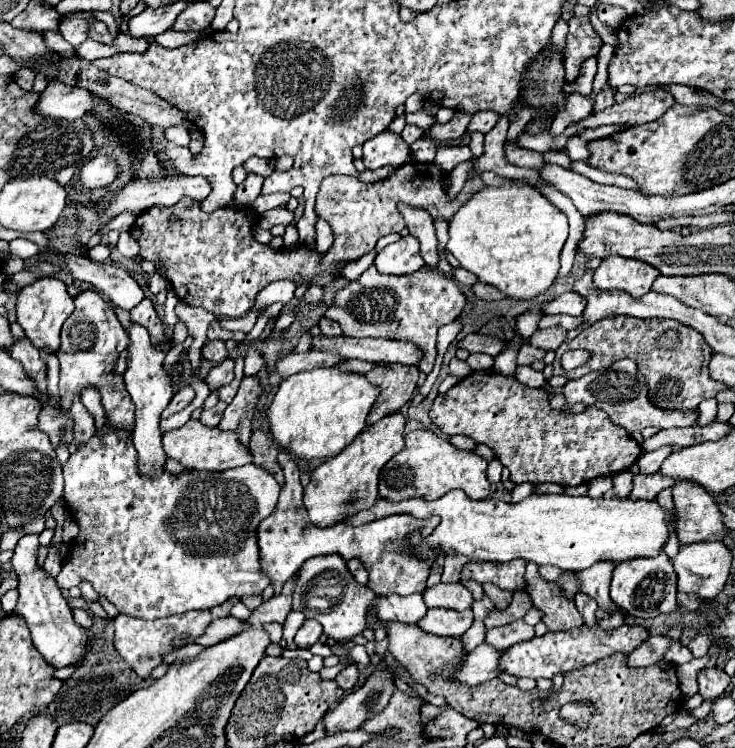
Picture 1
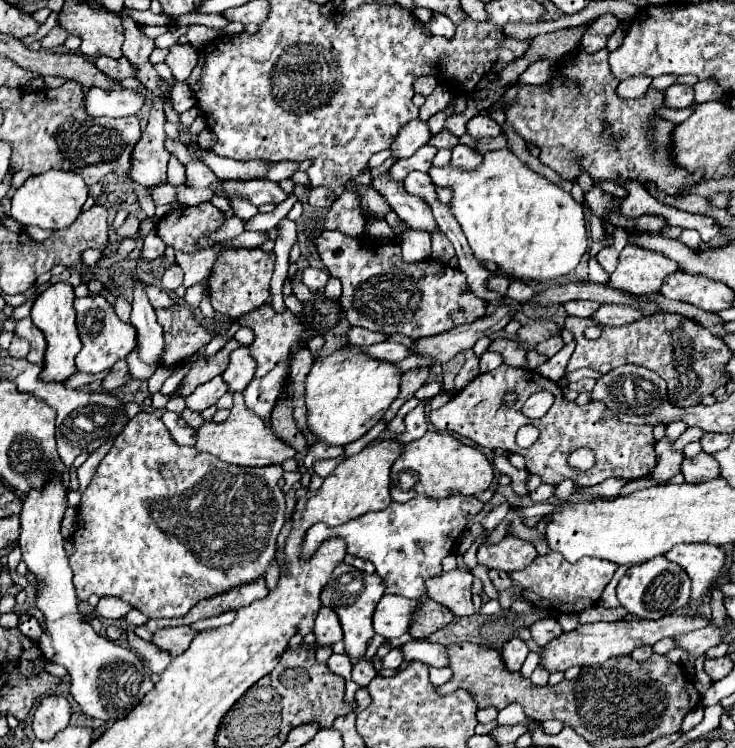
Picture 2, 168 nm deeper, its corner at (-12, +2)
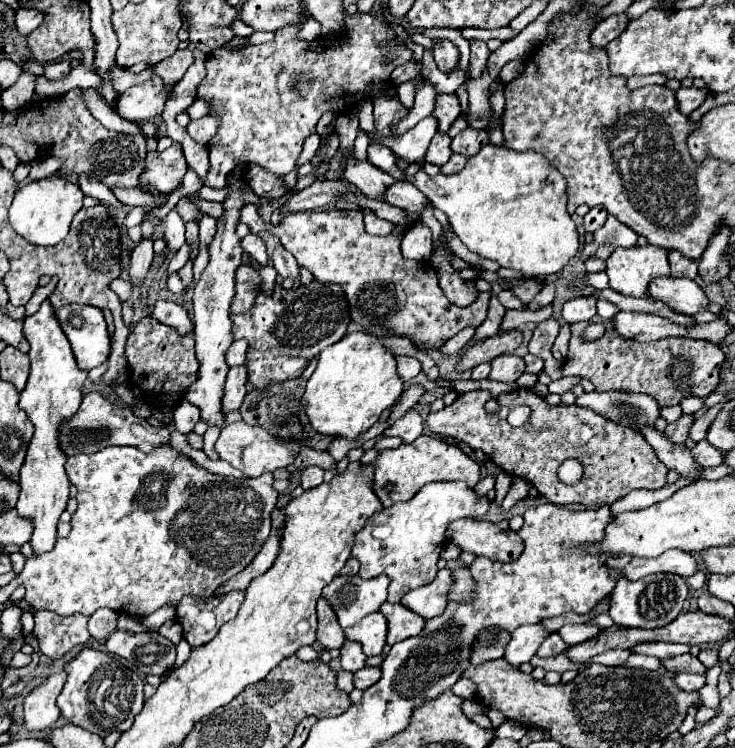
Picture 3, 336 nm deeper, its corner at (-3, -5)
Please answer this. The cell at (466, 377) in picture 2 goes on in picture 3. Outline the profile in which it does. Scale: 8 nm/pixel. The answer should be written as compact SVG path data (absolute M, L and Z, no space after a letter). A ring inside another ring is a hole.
M467 328L467 330L461 330L455 338L451 338L449 342L445 342L443 344L443 348L439 350L441 354L445 354L445 356L453 356L453 354L459 354L459 350L469 342L469 338L473 338L473 334L475 334L475 328Z

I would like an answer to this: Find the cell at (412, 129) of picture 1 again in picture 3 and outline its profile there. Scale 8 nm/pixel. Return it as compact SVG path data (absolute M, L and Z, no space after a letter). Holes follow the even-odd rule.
M437 94L435 100L435 114L439 132L447 132L457 116L461 116L461 106L457 94Z

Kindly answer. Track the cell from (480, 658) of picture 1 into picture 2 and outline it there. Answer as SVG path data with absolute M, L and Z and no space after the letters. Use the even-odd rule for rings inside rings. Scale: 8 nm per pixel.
M520 637L508 641L508 643L504 645L504 649L502 649L504 663L506 663L506 667L508 667L510 671L520 671L520 667L522 667L522 663L524 663L524 659L528 657L528 653L530 653L530 649L528 649L528 645L524 643L524 639L520 639Z

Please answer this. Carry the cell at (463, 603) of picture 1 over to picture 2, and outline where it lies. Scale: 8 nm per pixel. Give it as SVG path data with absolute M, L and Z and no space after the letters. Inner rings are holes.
M456 567L452 571L444 571L438 577L428 579L426 585L426 595L440 605L448 607L456 617L466 617L474 615L474 605L472 605L472 573L466 567Z

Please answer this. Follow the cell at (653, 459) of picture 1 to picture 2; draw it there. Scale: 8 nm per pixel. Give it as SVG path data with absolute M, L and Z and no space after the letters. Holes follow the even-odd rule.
M688 427L688 429L674 441L674 447L676 447L676 449L684 449L688 443L700 441L702 435L704 435L704 431L700 431L700 429L696 429L696 427Z

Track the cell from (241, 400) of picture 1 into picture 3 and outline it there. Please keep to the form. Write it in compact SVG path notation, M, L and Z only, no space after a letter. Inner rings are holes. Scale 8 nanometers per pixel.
M313 280L309 286L297 286L295 290L275 286L273 296L259 294L255 306L247 314L237 314L231 322L233 336L251 342L245 362L249 368L247 390L251 392L267 388L273 382L299 378L313 356L345 336L349 326L349 310L341 286Z

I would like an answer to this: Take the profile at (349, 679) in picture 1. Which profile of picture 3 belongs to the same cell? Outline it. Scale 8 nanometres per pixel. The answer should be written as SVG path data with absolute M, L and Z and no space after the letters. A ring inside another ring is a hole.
M365 666L353 674L353 686L359 690L367 690L371 684L375 684L381 678L381 670L373 666Z

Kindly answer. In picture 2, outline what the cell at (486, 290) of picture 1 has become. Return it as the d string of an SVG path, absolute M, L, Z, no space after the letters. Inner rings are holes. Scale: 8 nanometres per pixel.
M520 281L510 283L508 297L510 297L512 301L516 301L516 303L524 303L524 301L528 301L532 295L534 295L534 291L532 291L532 287L530 287L530 285L520 283Z

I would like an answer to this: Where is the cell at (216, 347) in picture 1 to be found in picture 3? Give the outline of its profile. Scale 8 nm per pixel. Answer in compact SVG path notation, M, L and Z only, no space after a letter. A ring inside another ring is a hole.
M235 366L229 370L227 374L227 382L225 382L225 394L223 394L223 400L221 400L221 406L223 406L223 412L229 412L229 410L237 410L247 394L245 390L247 386L247 366Z

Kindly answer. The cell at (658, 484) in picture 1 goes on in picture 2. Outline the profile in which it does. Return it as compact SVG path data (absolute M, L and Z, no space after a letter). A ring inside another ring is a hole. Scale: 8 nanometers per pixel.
M668 437L656 441L658 465L656 465L656 469L652 471L652 475L650 475L656 483L668 483L670 477L680 471L684 453L682 453L682 451L676 451L676 449L672 447L672 443L674 443L674 441L670 441Z

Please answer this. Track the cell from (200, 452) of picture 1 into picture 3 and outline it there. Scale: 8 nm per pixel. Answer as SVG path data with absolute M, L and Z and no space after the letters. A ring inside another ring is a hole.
M239 420L239 422L227 424L227 426L221 428L221 436L219 436L217 444L215 444L215 452L219 454L221 460L235 466L245 476L255 478L255 476L259 476L263 472L275 472L277 468L285 468L285 466L293 464L293 460L295 460L295 456L299 452L299 442L275 438L267 430L263 430L259 426L249 426L243 420Z

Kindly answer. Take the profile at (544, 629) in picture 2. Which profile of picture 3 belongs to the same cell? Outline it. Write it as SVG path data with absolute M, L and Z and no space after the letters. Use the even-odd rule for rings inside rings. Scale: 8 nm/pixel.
M551 632L543 642L541 642L541 646L539 646L539 650L537 650L537 656L557 656L557 654L561 654L563 650L567 650L567 644L561 640L561 636L557 634L557 632Z

